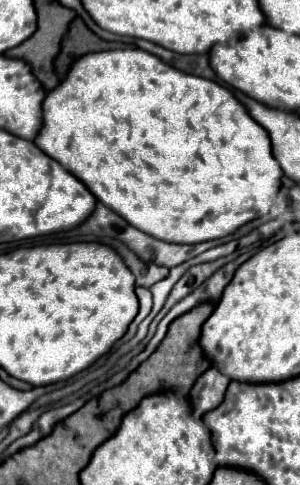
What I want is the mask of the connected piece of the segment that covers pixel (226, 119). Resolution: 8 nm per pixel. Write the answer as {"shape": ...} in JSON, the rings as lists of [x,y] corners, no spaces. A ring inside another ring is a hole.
{"shape":[[[116,49],[116,51],[86,53],[78,57],[72,63],[66,79],[46,95],[46,101],[42,103],[42,117],[44,117],[42,129],[38,131],[34,139],[36,147],[40,147],[48,157],[56,159],[64,169],[68,169],[76,179],[80,179],[100,203],[116,211],[122,219],[128,219],[132,227],[156,239],[164,239],[168,243],[192,243],[194,245],[194,243],[226,237],[234,233],[238,227],[242,227],[244,223],[256,219],[258,211],[260,213],[268,211],[274,205],[278,189],[280,189],[282,169],[272,155],[268,133],[248,115],[244,105],[238,103],[238,99],[226,87],[214,81],[196,77],[196,75],[182,73],[166,65],[164,61],[160,61],[156,55],[142,51],[142,49]]]}

